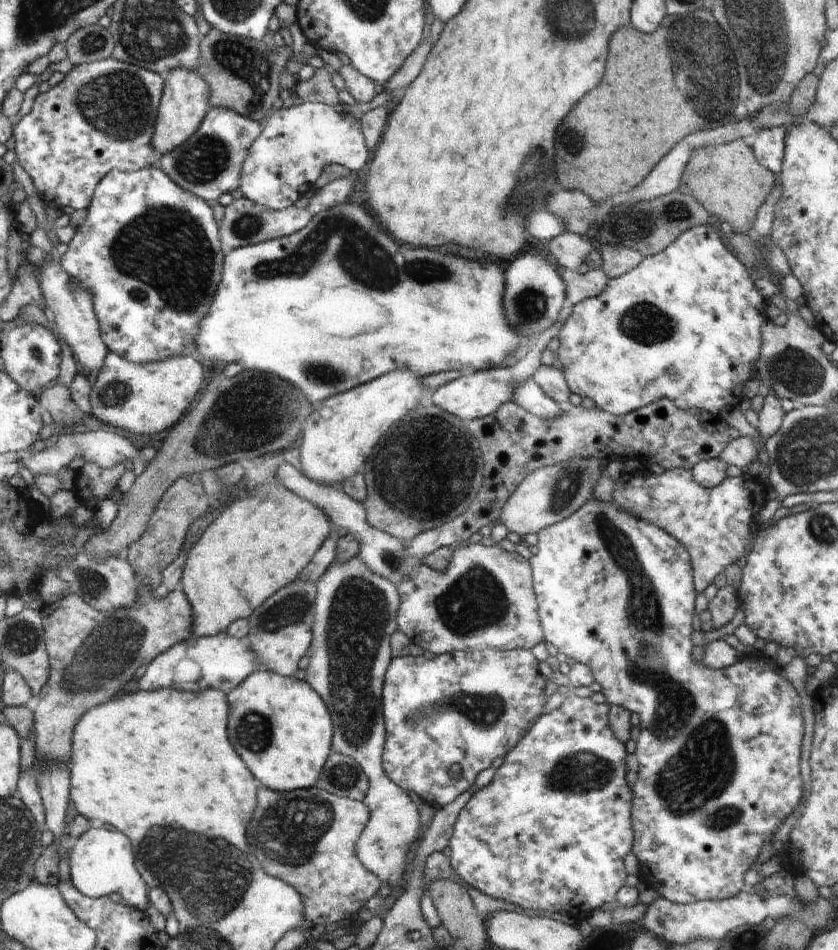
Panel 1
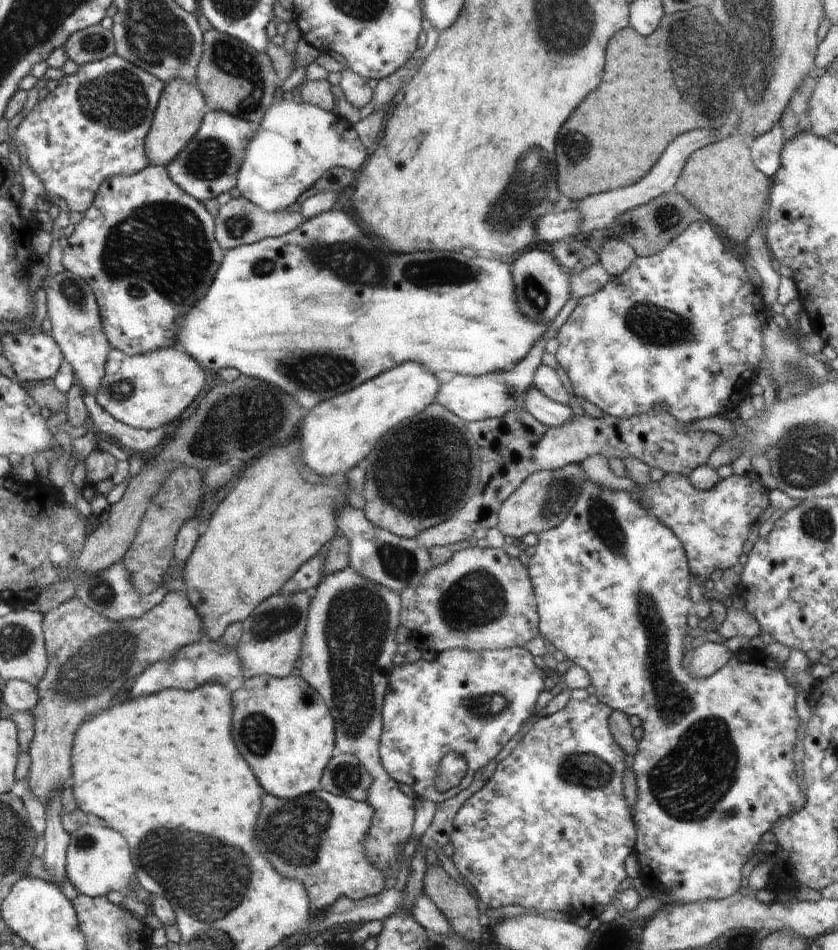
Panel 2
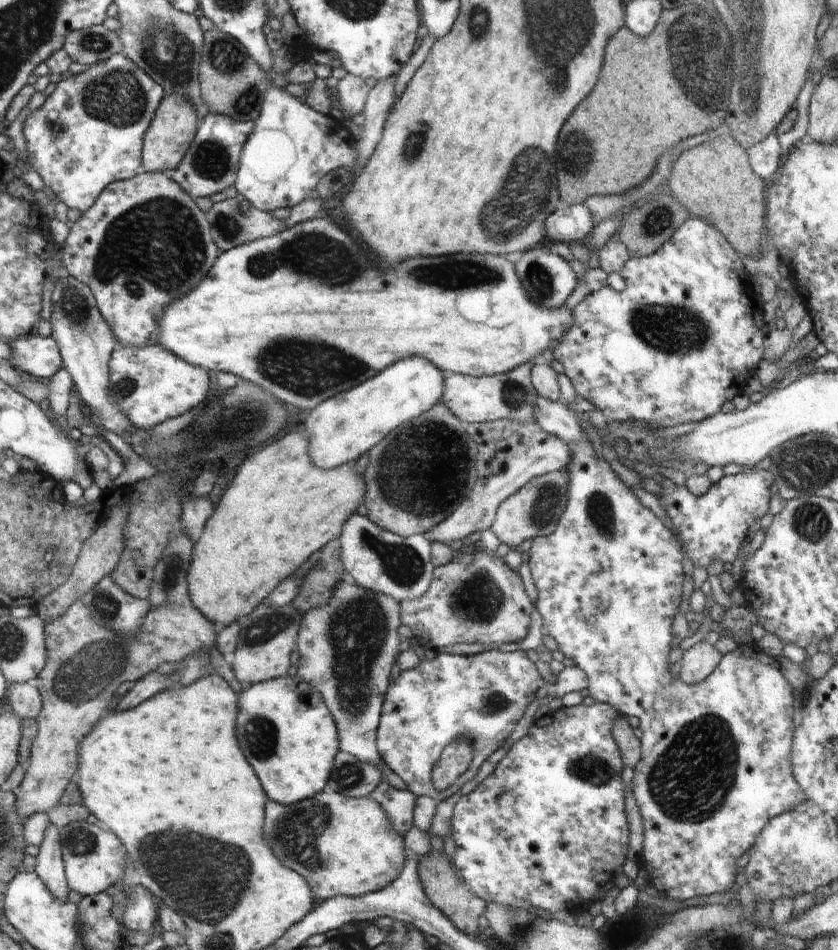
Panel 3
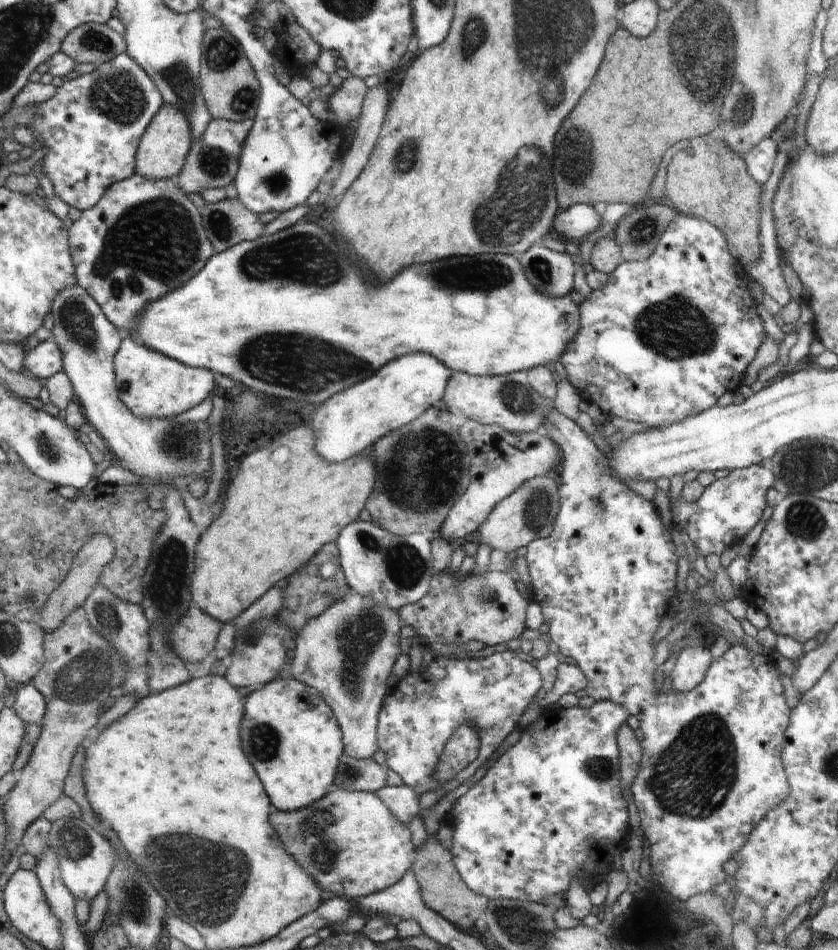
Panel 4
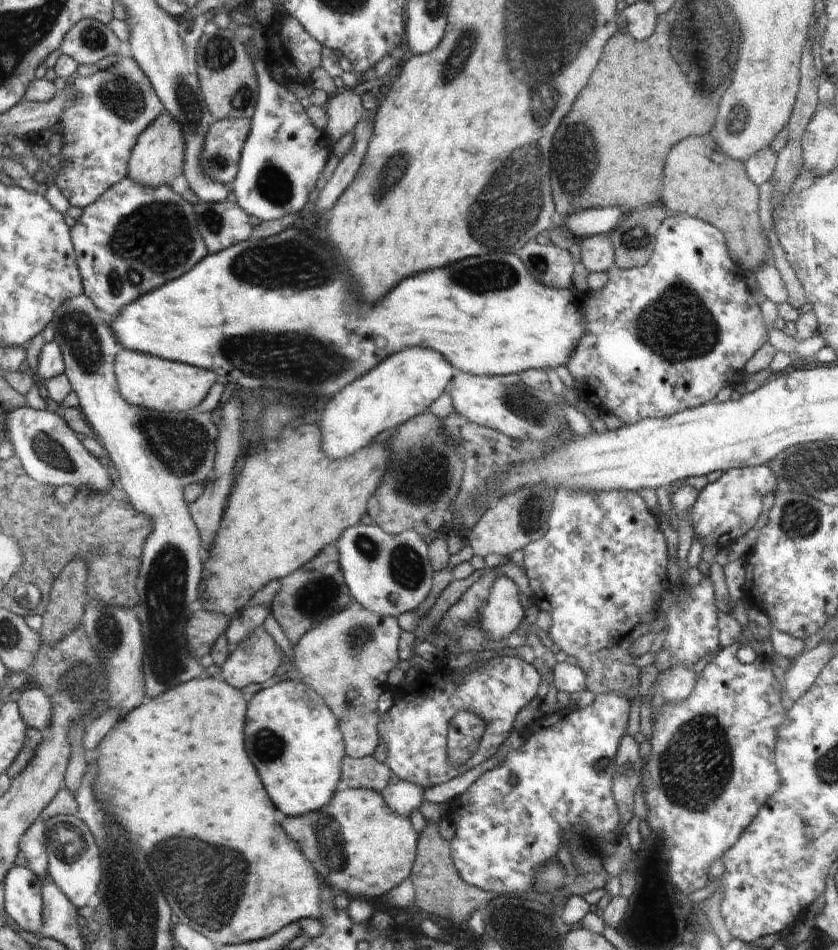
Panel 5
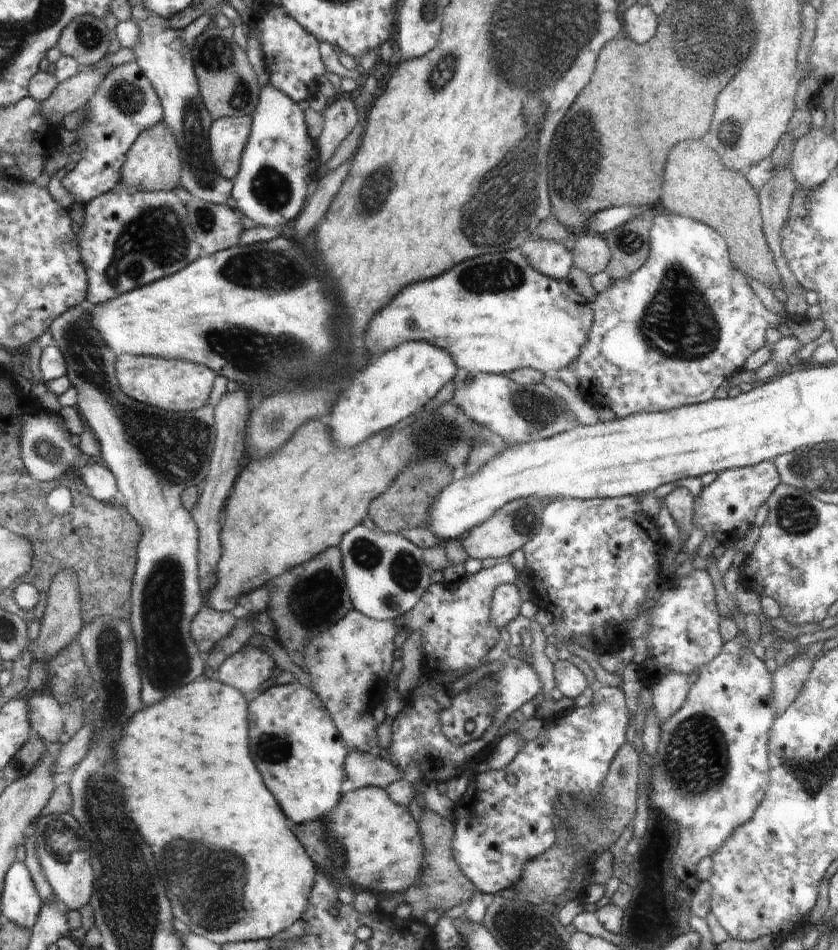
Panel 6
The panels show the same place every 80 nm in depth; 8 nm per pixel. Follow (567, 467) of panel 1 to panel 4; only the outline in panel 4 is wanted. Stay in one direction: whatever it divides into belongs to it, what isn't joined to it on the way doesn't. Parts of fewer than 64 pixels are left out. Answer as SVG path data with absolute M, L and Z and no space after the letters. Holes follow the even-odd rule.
M550 474L526 480L510 496L498 502L486 520L478 526L480 543L511 556L518 548L526 547L534 539L550 536L560 504L559 487L554 477L554 474Z

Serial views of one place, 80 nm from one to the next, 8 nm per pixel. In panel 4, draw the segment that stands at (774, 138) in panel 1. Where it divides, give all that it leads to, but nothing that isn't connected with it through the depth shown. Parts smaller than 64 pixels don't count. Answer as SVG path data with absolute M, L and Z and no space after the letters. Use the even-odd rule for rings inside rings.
M768 137L743 155L748 173L758 185L764 185L770 178L778 151L776 142Z

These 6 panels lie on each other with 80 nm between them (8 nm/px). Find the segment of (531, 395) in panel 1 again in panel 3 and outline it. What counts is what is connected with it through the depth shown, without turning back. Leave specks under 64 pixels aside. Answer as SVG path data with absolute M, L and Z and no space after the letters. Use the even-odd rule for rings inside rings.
M538 395L535 398L533 414L535 421L542 430L570 445L571 461L565 470L569 474L569 498L564 514L561 516L556 530L545 537L536 537L529 550L529 565L533 576L534 586L537 590L535 608L542 617L542 632L556 640L557 650L564 656L572 658L575 665L586 674L589 685L589 696L598 703L608 703L620 715L636 716L640 720L642 730L640 760L633 766L632 778L633 795L641 816L643 826L642 848L639 855L640 866L648 872L650 884L654 884L660 892L676 900L690 900L704 894L717 894L723 899L732 885L736 884L736 861L742 854L752 848L759 832L768 824L771 818L792 810L805 800L804 793L791 769L791 750L793 733L797 723L797 713L792 707L792 686L780 673L777 659L766 655L754 644L740 644L732 652L723 656L714 672L702 682L686 684L680 677L672 680L670 665L666 664L666 656L670 654L670 640L672 635L672 622L680 608L682 582L684 570L682 569L681 543L675 534L670 531L654 513L644 507L634 495L632 489L625 485L612 468L602 457L595 455L588 436L581 429L576 413L560 401L551 401Z

